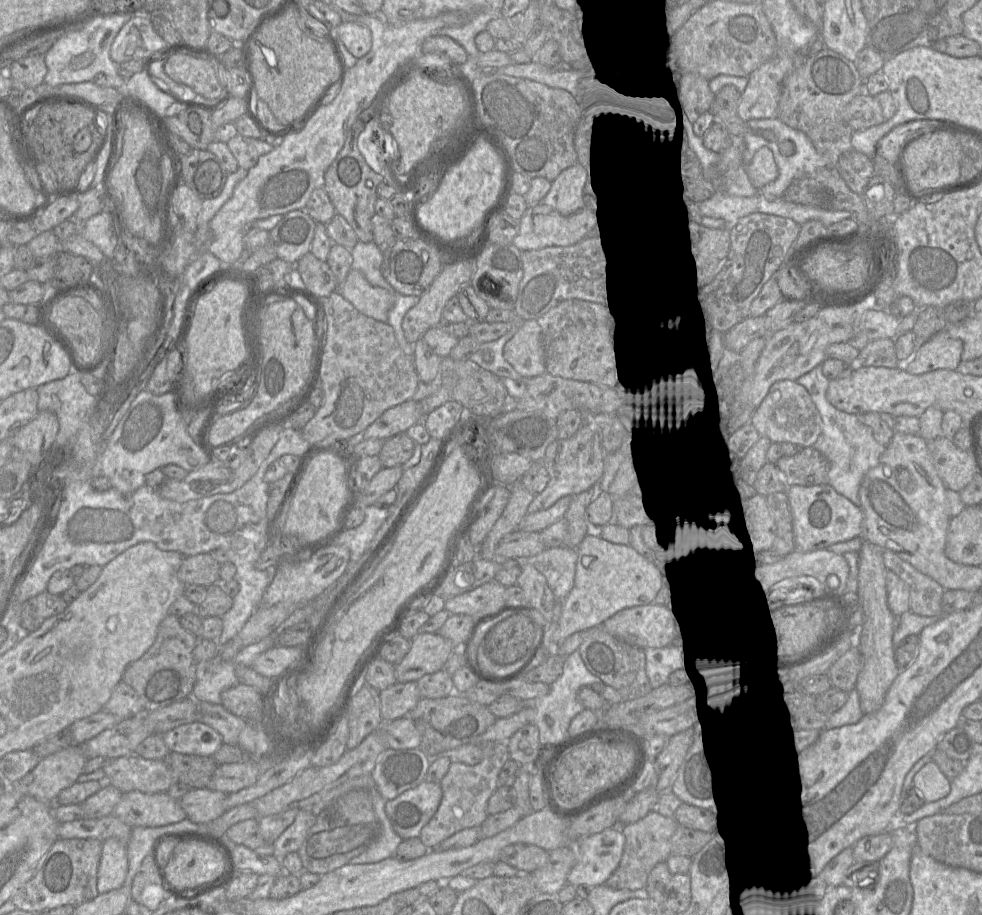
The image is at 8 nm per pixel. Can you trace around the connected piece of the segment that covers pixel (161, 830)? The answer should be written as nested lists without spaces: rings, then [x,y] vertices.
[[[189,819],[159,827],[133,827],[127,845],[128,871],[123,886],[130,889],[133,878],[143,859],[152,853],[156,841],[166,833],[179,833],[187,830],[202,829],[205,825],[196,824]]]

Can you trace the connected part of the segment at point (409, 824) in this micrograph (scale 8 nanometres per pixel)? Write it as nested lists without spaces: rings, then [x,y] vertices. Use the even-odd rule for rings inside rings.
[[[423,781],[416,787],[406,790],[385,804],[386,815],[394,831],[403,839],[419,837],[422,828],[436,813],[442,798],[440,783]]]

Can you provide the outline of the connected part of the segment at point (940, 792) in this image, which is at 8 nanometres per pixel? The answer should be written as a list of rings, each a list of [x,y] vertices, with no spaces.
[[[926,763],[913,777],[913,787],[925,802],[935,802],[946,797],[950,790],[950,780],[936,763]]]

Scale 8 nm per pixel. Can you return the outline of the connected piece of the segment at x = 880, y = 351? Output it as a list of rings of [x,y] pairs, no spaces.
[[[879,338],[869,341],[860,351],[855,360],[849,365],[850,368],[857,367],[886,367],[899,366],[895,355],[894,341],[891,338]]]

